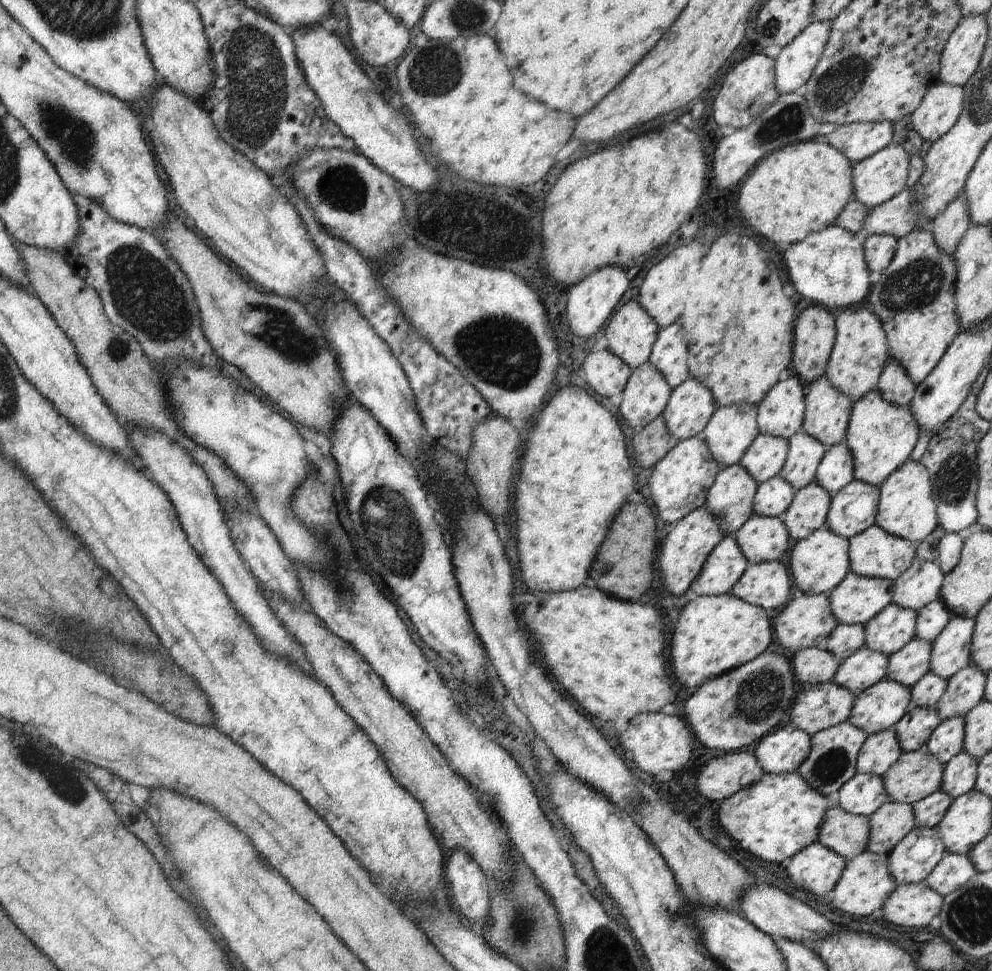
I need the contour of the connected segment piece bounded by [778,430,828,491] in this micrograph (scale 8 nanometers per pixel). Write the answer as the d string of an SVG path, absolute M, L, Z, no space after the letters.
M803 430L791 436L788 442L788 452L778 475L799 491L815 480L818 465L828 447Z

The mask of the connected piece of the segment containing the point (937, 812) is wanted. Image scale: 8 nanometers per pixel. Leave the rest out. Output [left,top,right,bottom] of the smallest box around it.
[912,791,954,828]

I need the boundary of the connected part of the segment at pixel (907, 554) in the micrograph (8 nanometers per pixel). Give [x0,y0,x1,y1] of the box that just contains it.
[849,525,916,581]

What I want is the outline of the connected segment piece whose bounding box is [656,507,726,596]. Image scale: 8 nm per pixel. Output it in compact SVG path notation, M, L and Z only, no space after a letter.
M700 507L681 518L676 527L660 542L661 548L656 567L662 574L664 588L674 596L682 596L689 591L690 585L698 576L707 556L718 544L723 534L719 520L706 507Z

